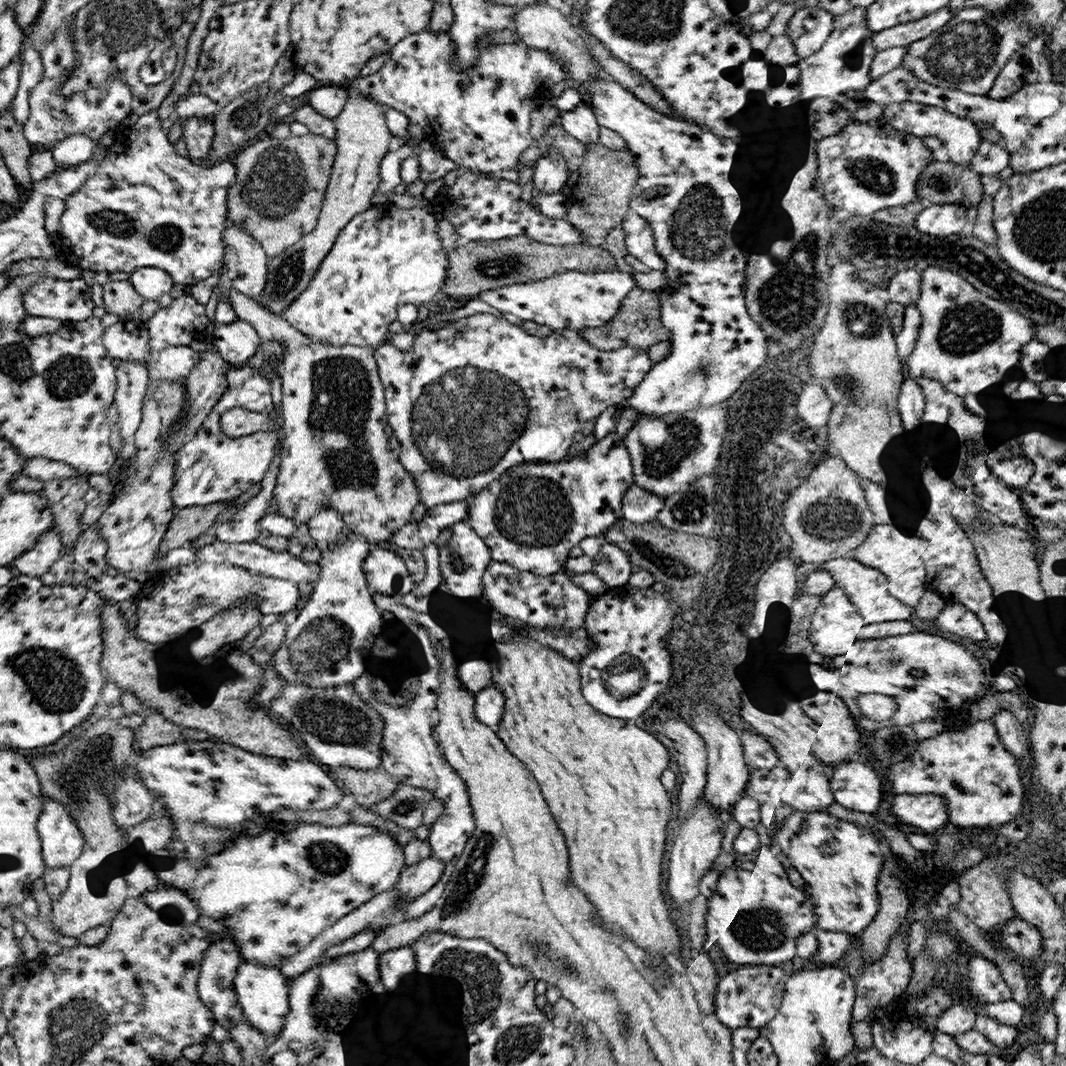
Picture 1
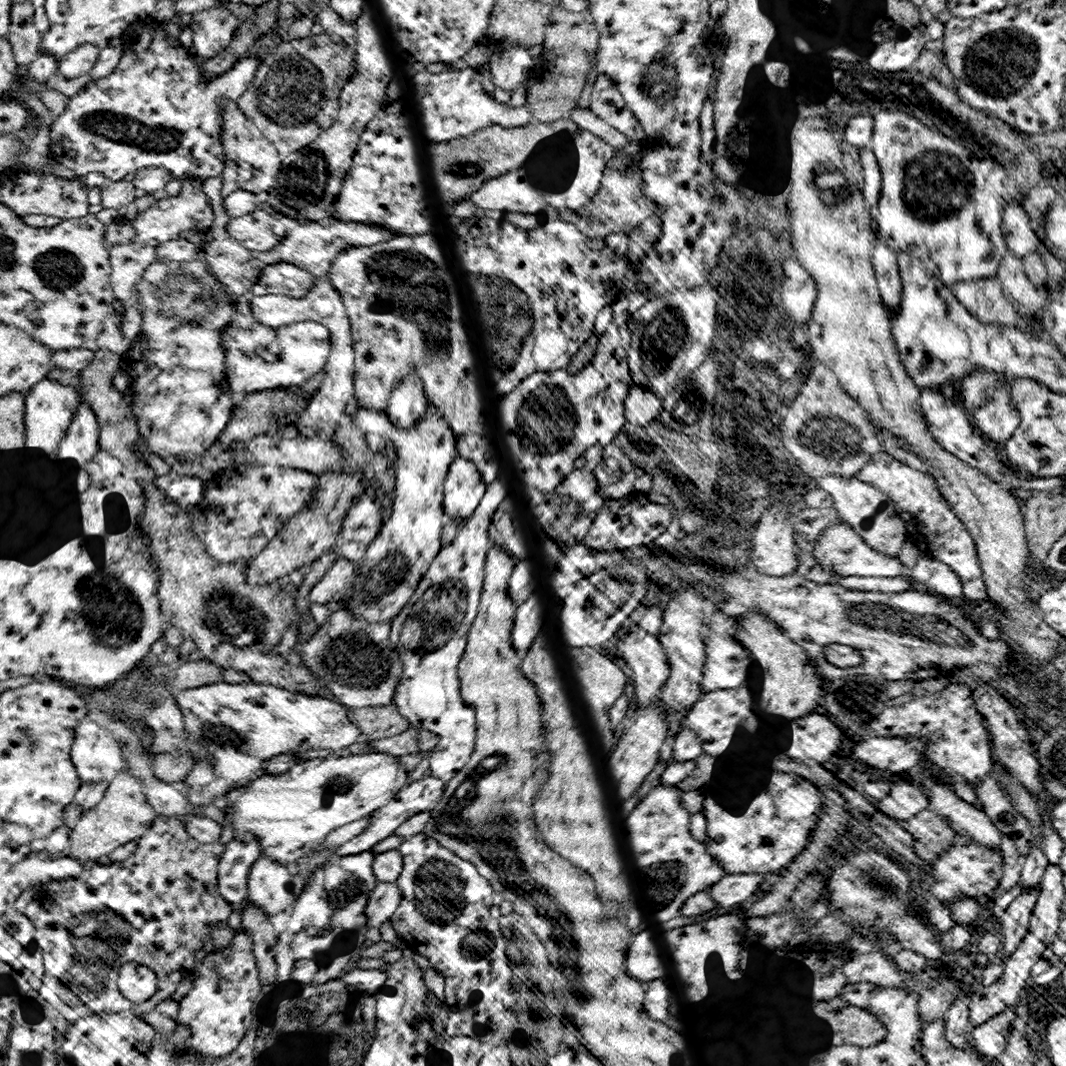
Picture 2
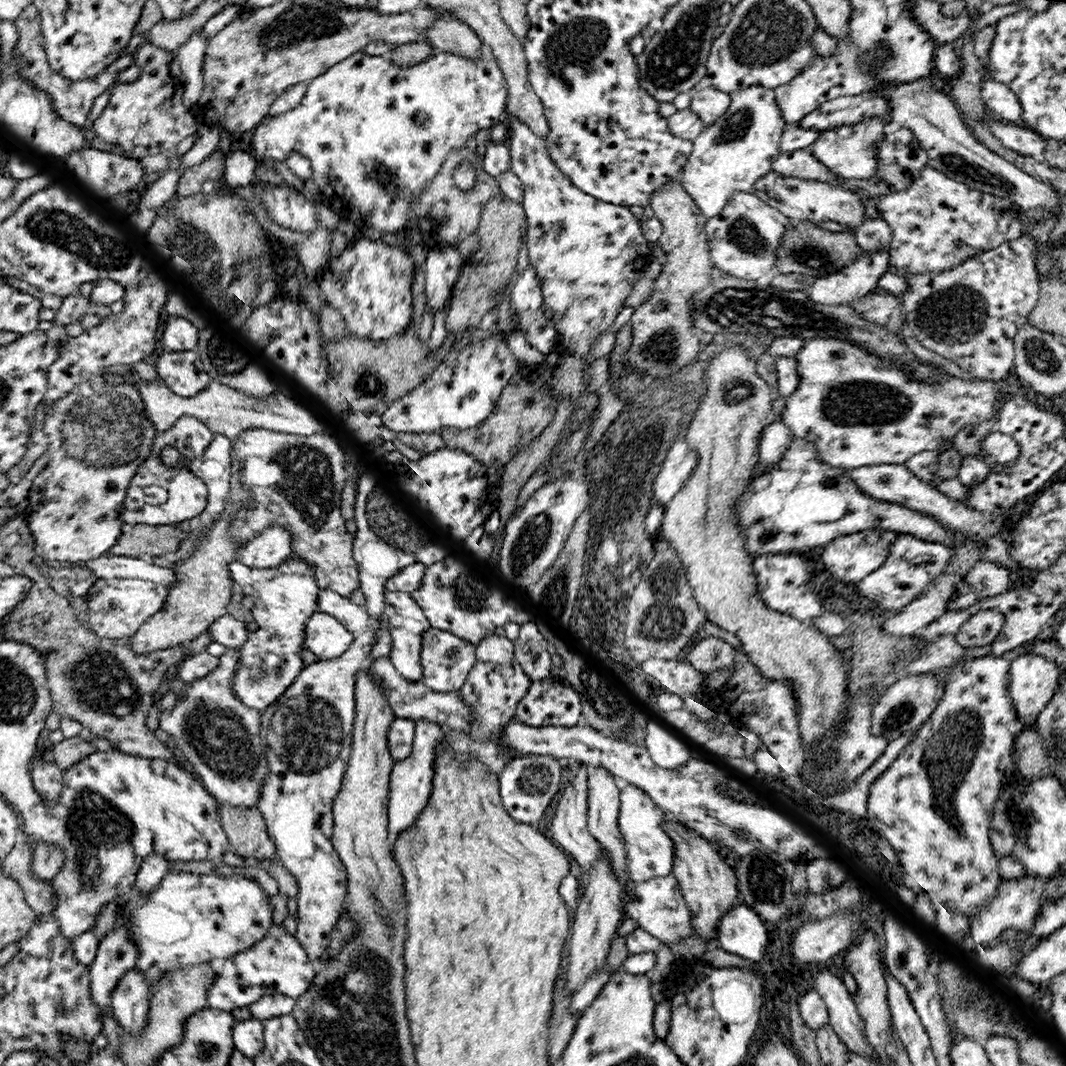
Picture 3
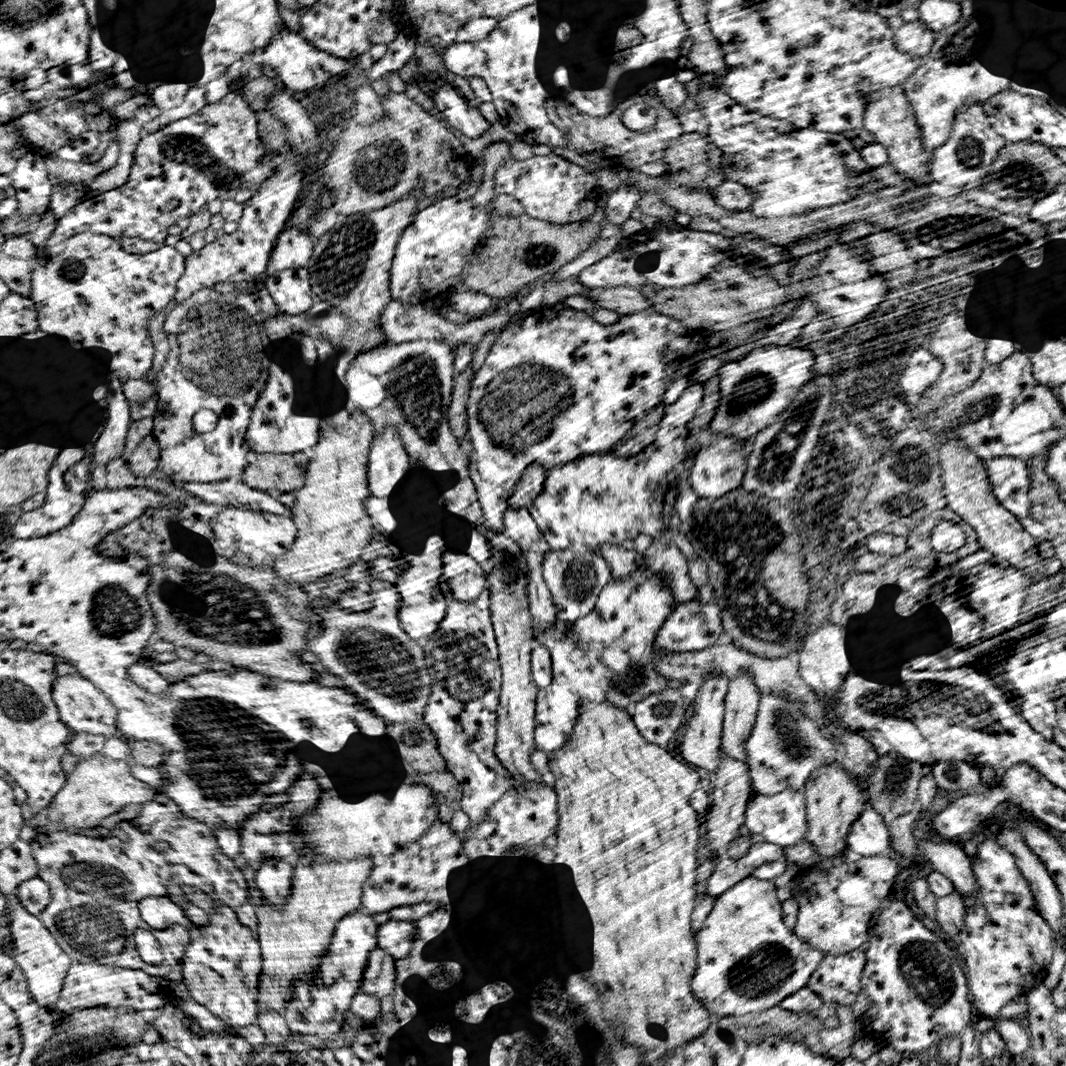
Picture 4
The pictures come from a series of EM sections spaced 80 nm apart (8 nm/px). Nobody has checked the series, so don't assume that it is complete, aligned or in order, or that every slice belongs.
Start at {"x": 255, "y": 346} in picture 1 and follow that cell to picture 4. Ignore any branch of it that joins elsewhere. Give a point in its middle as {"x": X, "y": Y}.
{"x": 290, "y": 292}

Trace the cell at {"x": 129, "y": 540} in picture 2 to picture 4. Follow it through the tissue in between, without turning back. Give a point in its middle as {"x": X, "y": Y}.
{"x": 46, "y": 590}

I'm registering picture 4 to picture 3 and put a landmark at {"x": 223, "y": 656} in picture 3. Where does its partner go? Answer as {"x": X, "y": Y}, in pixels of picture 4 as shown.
{"x": 377, "y": 595}

